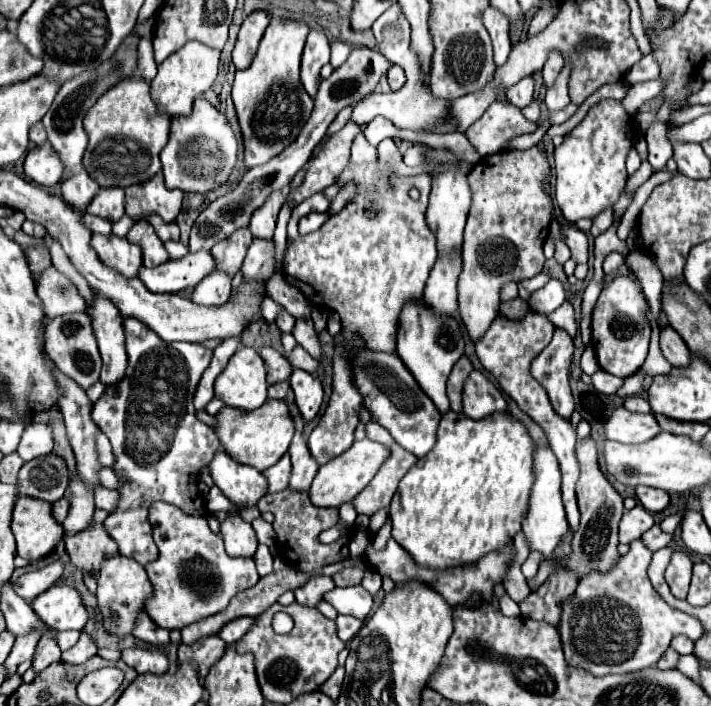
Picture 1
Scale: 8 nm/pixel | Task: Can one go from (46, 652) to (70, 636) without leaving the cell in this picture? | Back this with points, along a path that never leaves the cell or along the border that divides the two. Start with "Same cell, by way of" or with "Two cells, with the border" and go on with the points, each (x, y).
Two cells, with the border (56, 631), (55, 637), (57, 640), (57, 645), (60, 646), (61, 652)

